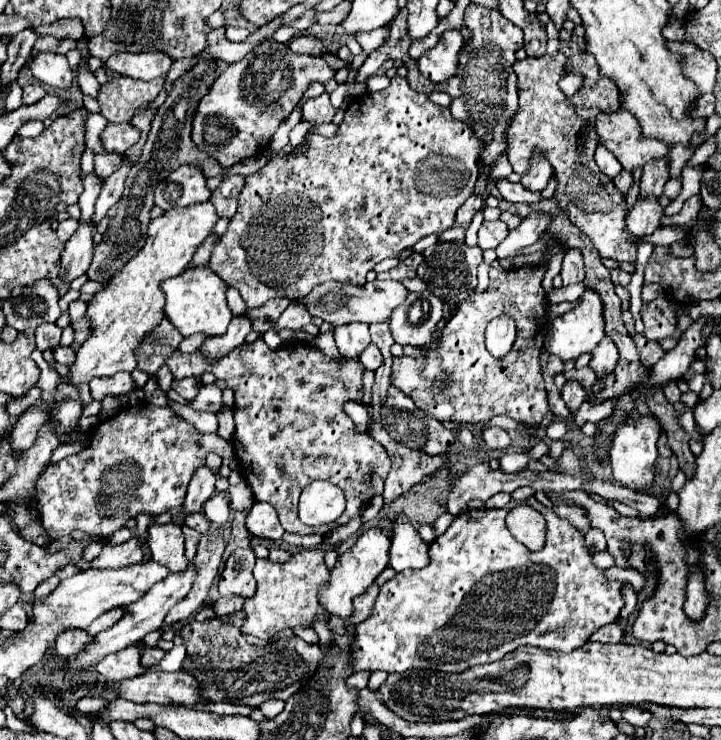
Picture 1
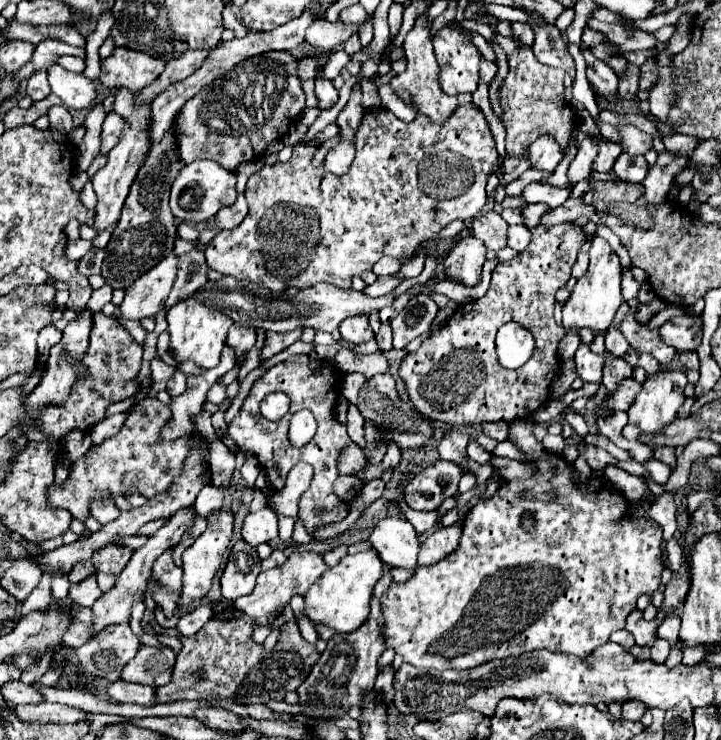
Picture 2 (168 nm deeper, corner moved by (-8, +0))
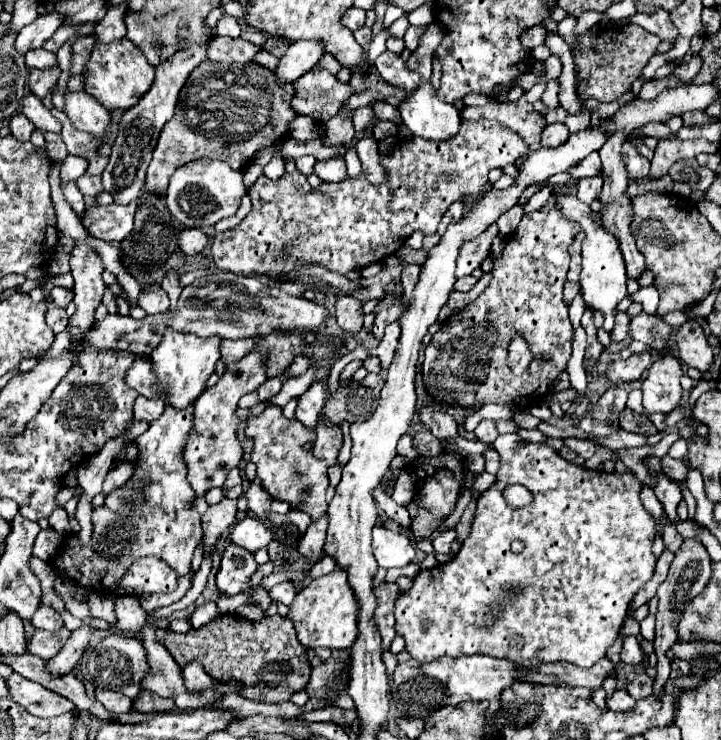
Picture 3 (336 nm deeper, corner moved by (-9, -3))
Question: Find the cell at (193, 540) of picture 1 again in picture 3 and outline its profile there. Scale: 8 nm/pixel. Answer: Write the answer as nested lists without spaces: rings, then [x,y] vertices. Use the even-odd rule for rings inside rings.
[[[166,404],[164,414],[150,422],[150,428],[138,436],[136,444],[140,456],[130,482],[108,494],[104,506],[92,512],[94,532],[90,544],[80,544],[76,534],[64,538],[52,564],[76,580],[78,586],[108,594],[130,564],[142,556],[162,558],[178,576],[188,574],[192,554],[202,540],[200,514],[190,508],[194,492],[186,480],[186,464],[182,456],[182,448],[194,428],[192,420],[192,404],[186,410],[170,408],[170,404]]]

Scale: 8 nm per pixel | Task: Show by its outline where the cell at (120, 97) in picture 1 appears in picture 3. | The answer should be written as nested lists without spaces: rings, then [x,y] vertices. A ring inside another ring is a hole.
[[[214,36],[206,46],[206,60],[218,64],[246,64],[250,62],[262,48],[254,46],[242,38],[222,38]]]

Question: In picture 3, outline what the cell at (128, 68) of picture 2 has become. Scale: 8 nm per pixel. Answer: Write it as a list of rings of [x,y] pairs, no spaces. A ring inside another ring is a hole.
[[[126,38],[112,44],[102,44],[102,46],[96,44],[84,74],[86,74],[84,90],[90,92],[108,110],[114,108],[126,110],[138,104],[138,100],[148,92],[150,84],[154,82],[154,66],[148,64],[146,56]]]

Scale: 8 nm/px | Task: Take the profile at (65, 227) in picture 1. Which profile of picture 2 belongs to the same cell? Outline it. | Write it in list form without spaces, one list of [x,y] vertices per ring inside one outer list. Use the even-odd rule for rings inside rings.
[[[77,239],[77,241],[69,241],[69,243],[67,243],[65,255],[67,255],[67,259],[71,259],[71,261],[79,261],[89,249],[91,249],[91,241]]]

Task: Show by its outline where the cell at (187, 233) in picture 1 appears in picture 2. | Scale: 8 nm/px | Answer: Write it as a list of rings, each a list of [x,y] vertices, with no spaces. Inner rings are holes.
[[[171,253],[155,265],[145,277],[139,277],[127,291],[125,301],[119,307],[119,315],[125,319],[143,319],[143,317],[155,317],[173,287],[173,281],[177,277],[177,257]]]

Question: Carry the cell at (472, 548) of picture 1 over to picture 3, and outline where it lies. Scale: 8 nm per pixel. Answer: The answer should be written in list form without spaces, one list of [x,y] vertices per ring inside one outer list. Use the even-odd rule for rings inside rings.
[[[518,434],[498,436],[498,440],[494,442],[494,448],[500,454],[500,468],[498,468],[498,474],[496,474],[498,480],[492,488],[488,488],[486,492],[480,494],[478,504],[476,504],[476,516],[472,520],[472,528],[470,528],[468,538],[462,542],[462,548],[454,556],[454,560],[450,560],[446,564],[438,564],[432,570],[420,570],[418,576],[414,578],[412,588],[398,596],[396,610],[394,610],[396,634],[406,640],[406,650],[410,652],[412,660],[416,660],[418,664],[428,664],[428,662],[434,662],[442,656],[458,658],[458,656],[486,654],[486,656],[492,656],[492,658],[508,658],[508,660],[514,660],[522,666],[566,660],[566,662],[572,662],[576,666],[590,668],[592,664],[602,660],[606,656],[608,648],[616,642],[616,638],[620,636],[620,628],[624,624],[624,618],[628,614],[628,606],[630,606],[632,598],[654,576],[656,556],[652,554],[652,544],[654,544],[654,538],[656,538],[656,520],[642,506],[642,502],[638,498],[642,482],[634,474],[612,474],[612,472],[604,472],[604,470],[590,470],[590,468],[582,468],[578,464],[570,464],[570,462],[562,460],[562,456],[558,456],[558,452],[554,448],[550,448],[548,444],[526,442]],[[508,484],[526,486],[534,496],[532,504],[524,506],[524,508],[508,506],[502,498],[502,490]],[[514,540],[524,542],[524,550],[520,554],[514,554],[510,550],[510,544]]]

